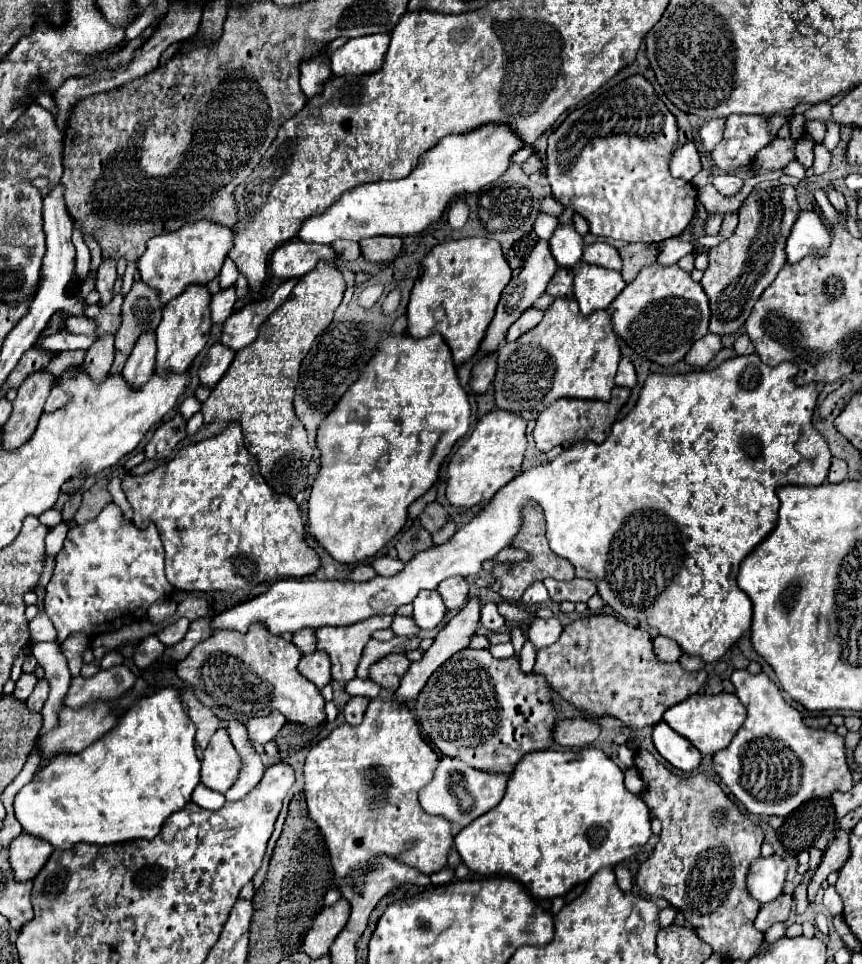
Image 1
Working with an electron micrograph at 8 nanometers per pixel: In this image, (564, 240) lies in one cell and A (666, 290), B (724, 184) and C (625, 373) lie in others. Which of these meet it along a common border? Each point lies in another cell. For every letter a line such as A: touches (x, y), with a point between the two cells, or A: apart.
A: apart
B: apart
C: apart

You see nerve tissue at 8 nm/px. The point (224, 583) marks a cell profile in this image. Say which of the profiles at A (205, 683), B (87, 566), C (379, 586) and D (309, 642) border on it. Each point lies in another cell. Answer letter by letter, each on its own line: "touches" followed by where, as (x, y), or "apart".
A: apart
B: touches (163, 548)
C: touches (297, 579)
D: apart

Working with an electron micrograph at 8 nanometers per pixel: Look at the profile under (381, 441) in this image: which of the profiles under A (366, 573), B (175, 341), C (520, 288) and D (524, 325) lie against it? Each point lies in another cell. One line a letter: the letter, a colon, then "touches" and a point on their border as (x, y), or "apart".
A: touches (359, 563)
B: apart
C: touches (459, 381)
D: apart

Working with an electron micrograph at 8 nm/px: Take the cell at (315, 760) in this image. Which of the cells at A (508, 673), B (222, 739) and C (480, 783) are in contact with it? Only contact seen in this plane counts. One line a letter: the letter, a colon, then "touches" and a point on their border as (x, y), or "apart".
A: touches (419, 725)
B: apart
C: touches (421, 805)

